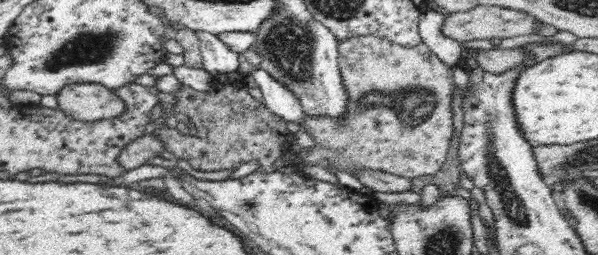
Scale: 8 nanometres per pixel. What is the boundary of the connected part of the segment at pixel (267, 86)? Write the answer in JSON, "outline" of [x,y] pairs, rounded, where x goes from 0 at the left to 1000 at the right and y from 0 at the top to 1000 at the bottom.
{"outline":[[[431,271],[418,294],[428,314],[438,361],[436,392],[453,427],[453,439],[477,463],[480,482],[495,475],[503,490],[502,475],[508,455],[507,408],[483,337],[440,271]]]}

